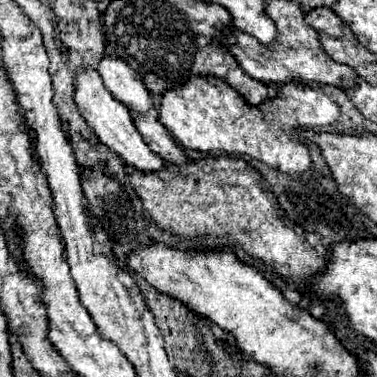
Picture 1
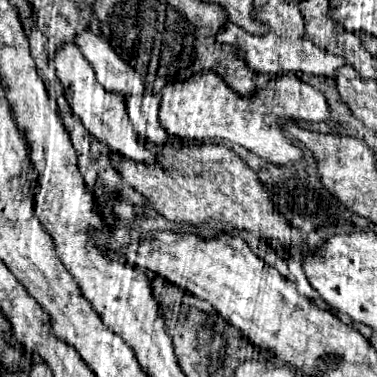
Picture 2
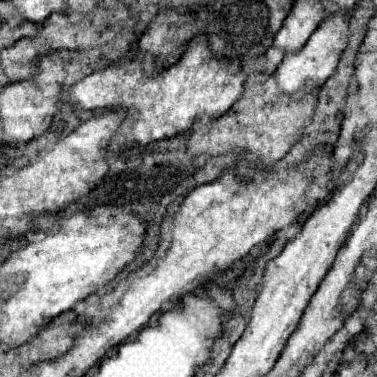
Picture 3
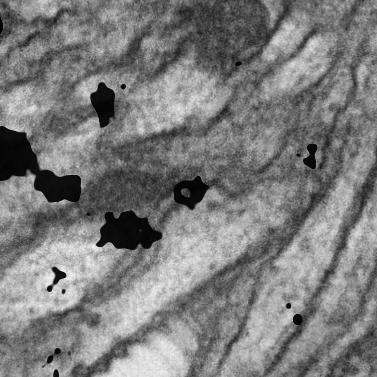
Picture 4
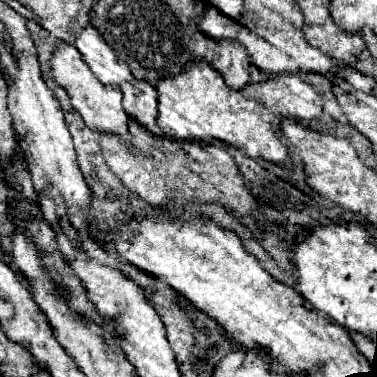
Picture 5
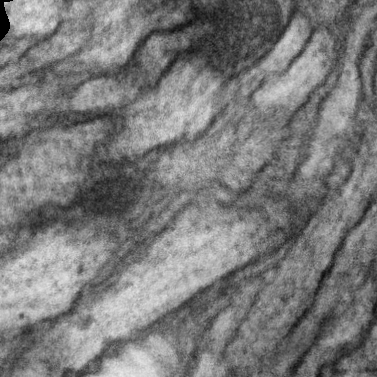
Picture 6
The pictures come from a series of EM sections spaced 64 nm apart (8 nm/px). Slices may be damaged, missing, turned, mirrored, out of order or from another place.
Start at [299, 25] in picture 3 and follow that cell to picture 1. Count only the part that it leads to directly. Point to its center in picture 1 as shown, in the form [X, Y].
[125, 86]

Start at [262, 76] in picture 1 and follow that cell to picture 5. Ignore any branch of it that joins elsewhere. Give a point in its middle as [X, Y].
[271, 27]

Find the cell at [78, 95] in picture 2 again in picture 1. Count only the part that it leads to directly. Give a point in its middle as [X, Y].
[107, 117]

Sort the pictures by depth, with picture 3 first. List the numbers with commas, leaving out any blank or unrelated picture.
3, 4, 6, 5, 2, 1

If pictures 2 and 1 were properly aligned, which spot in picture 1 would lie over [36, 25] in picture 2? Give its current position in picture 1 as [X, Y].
[55, 44]

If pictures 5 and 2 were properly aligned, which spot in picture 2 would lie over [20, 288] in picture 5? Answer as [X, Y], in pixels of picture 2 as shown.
[15, 287]

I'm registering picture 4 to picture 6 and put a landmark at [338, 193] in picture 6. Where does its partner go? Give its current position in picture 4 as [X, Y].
[331, 187]

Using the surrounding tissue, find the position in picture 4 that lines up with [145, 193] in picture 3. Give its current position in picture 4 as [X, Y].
[144, 195]

